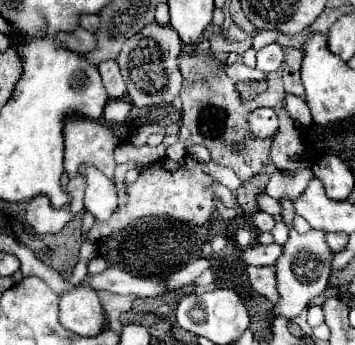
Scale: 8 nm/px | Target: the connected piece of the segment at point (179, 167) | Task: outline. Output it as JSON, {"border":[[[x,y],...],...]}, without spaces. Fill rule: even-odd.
{"border":[[[184,156],[178,162],[170,158],[158,160],[148,168],[144,168],[136,182],[126,184],[128,202],[120,210],[116,210],[110,216],[110,220],[106,220],[106,224],[94,222],[94,226],[88,230],[88,242],[98,242],[102,236],[112,234],[114,230],[122,230],[130,224],[130,220],[142,218],[142,216],[172,216],[184,222],[194,222],[198,226],[208,224],[214,216],[218,216],[216,202],[210,196],[210,188],[208,188],[210,184],[212,184],[212,178],[190,156]]]}

